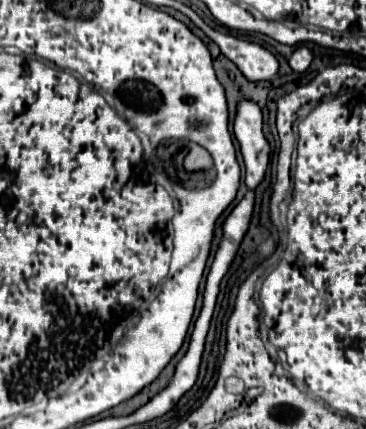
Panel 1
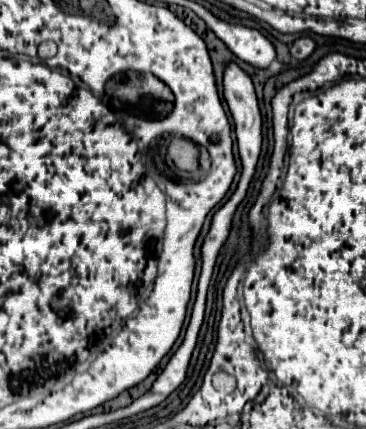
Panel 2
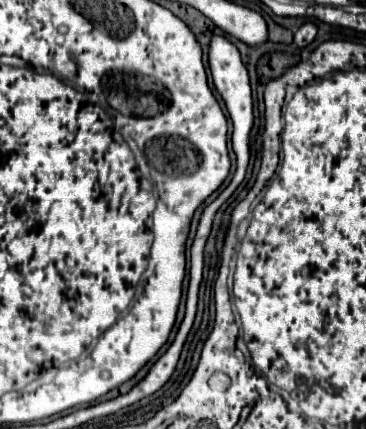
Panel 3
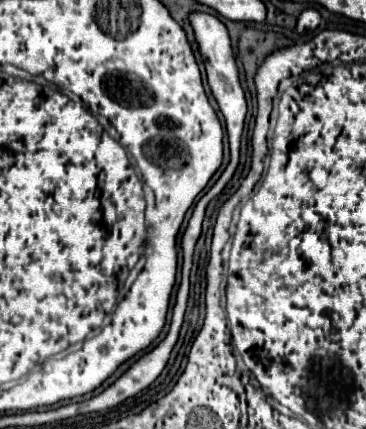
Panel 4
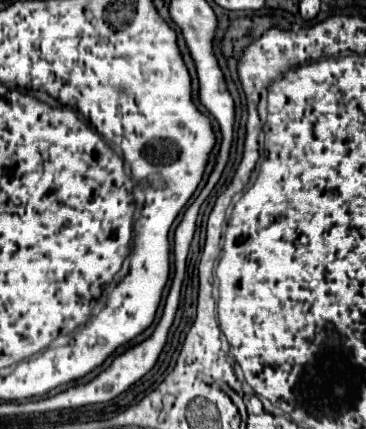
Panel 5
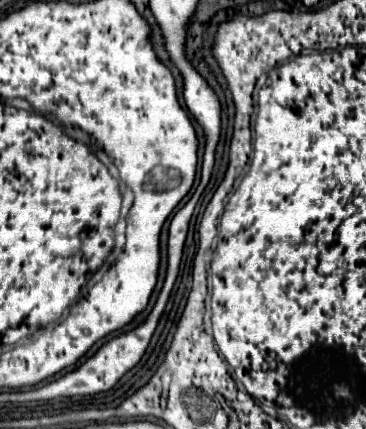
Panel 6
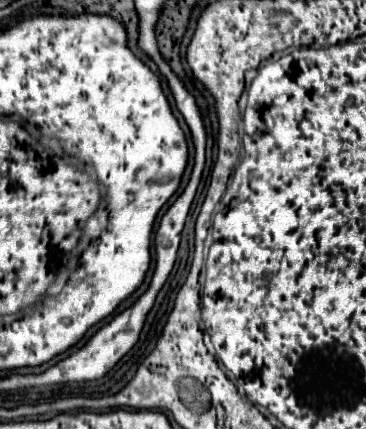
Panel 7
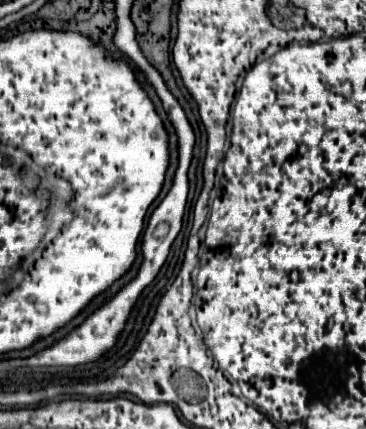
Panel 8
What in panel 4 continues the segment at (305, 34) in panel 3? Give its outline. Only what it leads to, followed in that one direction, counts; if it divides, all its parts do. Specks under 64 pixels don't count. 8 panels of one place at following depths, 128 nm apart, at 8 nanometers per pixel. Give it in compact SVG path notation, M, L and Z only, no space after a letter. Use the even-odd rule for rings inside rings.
M306 8L300 16L298 16L298 24L296 24L296 30L298 34L304 34L306 30L314 30L318 28L320 24L320 14L316 8Z

